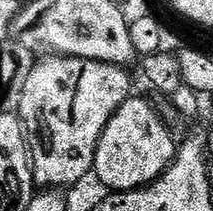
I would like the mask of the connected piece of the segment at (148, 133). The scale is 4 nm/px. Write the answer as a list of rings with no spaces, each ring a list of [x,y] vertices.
[[[132,96],[109,120],[95,153],[94,177],[99,177],[111,192],[137,190],[148,186],[167,171],[175,158],[176,139],[171,139],[172,127],[163,121],[158,109],[143,98]]]

